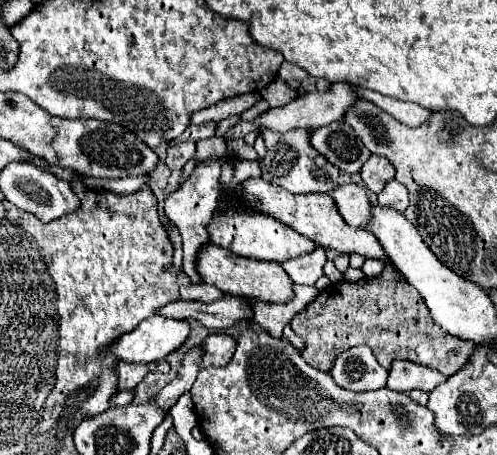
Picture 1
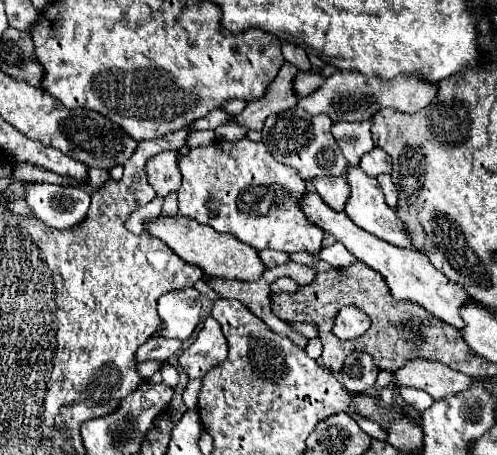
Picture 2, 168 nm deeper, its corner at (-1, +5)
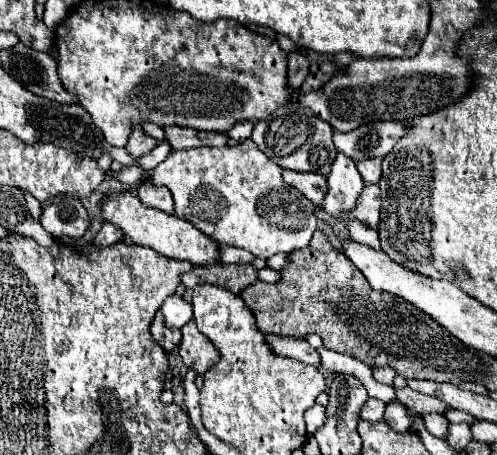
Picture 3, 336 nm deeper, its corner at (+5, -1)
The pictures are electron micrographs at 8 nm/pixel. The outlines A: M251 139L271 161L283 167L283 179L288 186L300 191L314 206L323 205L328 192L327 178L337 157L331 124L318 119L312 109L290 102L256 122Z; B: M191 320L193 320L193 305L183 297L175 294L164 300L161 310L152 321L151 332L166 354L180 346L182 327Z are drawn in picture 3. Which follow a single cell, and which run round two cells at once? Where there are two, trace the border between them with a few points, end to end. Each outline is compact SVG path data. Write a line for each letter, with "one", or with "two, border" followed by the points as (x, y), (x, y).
A: two, border (283, 169), (318, 172), (326, 178)
B: two, border (161, 310), (160, 315), (163, 323), (170, 328), (180, 330)

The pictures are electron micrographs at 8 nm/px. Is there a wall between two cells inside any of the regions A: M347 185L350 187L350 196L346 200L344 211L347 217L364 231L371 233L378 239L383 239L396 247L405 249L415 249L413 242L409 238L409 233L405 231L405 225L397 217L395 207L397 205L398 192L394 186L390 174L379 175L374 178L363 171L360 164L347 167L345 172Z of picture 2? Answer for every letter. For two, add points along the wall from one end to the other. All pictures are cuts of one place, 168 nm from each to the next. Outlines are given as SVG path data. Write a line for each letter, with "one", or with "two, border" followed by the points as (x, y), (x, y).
A: two, border (377, 178), (384, 201), (394, 209)

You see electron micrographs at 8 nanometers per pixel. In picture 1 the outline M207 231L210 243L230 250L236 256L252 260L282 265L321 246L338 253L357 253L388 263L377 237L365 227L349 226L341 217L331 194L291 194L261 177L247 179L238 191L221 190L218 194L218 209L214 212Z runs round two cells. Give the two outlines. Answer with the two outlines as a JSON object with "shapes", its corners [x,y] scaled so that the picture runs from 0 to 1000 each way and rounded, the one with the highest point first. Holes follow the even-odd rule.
{"shapes":[[[[525,389],[501,391],[489,400],[479,420],[445,418],[439,426],[439,464],[453,464],[461,455],[495,457],[513,468],[529,468],[565,486],[565,492],[588,501],[592,510],[620,523],[638,541],[676,549],[680,556],[726,558],[736,567],[765,569],[781,578],[759,521],[736,505],[734,499],[714,501],[702,497],[686,477],[670,431],[662,424],[586,426],[565,409],[525,393]]],[[[461,455],[453,464],[433,464],[416,508],[423,514],[423,534],[463,549],[475,563],[531,576],[557,576],[565,582],[598,563],[630,554],[638,541],[638,534],[608,521],[588,501],[565,492],[559,481],[489,455]]]]}

